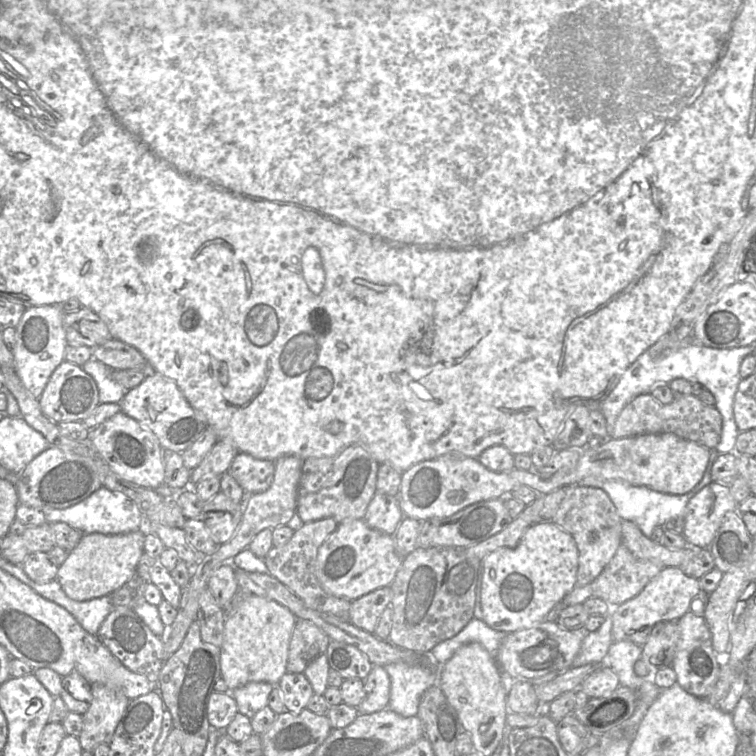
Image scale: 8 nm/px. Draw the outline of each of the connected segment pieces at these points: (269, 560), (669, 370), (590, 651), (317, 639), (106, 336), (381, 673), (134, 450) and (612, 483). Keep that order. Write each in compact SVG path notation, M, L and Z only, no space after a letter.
M333 518L304 523L299 530L294 532L288 542L280 546L273 546L263 561L269 573L301 598L309 608L348 620L351 601L327 593L316 576L318 549L328 536L336 530L337 526L338 523Z
M694 342L693 344L680 348L676 351L671 352L668 356L664 358L653 358L649 355L649 350L653 347L649 347L645 352L643 352L623 373L619 382L615 388L610 392L610 394L605 398L605 400L600 404L599 410L602 412L606 419L608 438L611 436L611 431L615 425L617 417L622 412L623 408L627 403L629 403L635 397L641 394L651 394L653 388L670 384L673 380L677 378L683 378L688 380L690 383L699 382L706 386L716 400L716 408L722 415L722 433L721 438L717 446L715 447L719 453L734 453L737 437L740 433L734 418L734 399L737 392L739 383L742 378L740 375L740 366L743 359L754 352L754 345L744 346L738 348L713 348L704 346L703 344Z
M610 612L596 631L582 634L581 648L572 662L572 667L577 668L590 663L605 663L612 642L612 616Z
M297 619L289 643L287 672L303 673L312 660L325 654L330 641L313 622Z
M86 307L64 314L63 322L68 345L92 348L113 339L101 317Z
M373 665L363 682L365 697L355 707L359 714L370 714L387 708L391 681L385 668L380 665Z
M119 411L93 429L88 438L111 470L126 481L156 489L164 483L162 450L157 437L133 418Z
M710 451L709 462L707 464L702 480L692 491L682 495L661 493L648 487L633 486L622 481L595 477L585 478L579 481L579 483L576 485L579 487L599 488L605 491L613 502L620 518L624 521L634 522L642 531L642 533L646 537L650 538L653 530L658 526L664 526L668 520L677 517L683 517L685 519L686 508L690 499L700 490L702 490L706 485L712 482L711 469L715 461L716 456L712 456L712 452Z

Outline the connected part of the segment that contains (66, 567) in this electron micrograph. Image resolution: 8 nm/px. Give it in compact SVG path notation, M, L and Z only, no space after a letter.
M141 530L118 535L84 534L58 567L56 580L65 594L75 601L87 601L111 595L135 573L141 554L144 552L144 539L145 535Z

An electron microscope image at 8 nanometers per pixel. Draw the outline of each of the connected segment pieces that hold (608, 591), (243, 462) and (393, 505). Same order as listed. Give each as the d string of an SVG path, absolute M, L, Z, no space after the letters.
M621 544L596 579L585 586L576 586L562 602L571 606L583 604L589 598L600 598L614 608L637 596L660 571L660 567L648 560L635 557L624 544Z
M239 452L227 471L247 494L266 491L274 479L275 463Z
M376 492L363 520L370 527L387 535L394 535L404 518L398 496Z

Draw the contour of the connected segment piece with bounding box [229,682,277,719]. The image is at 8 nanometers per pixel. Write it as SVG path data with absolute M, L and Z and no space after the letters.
M249 682L229 692L237 703L238 712L251 719L260 709L268 706L268 697L274 686L277 684Z

